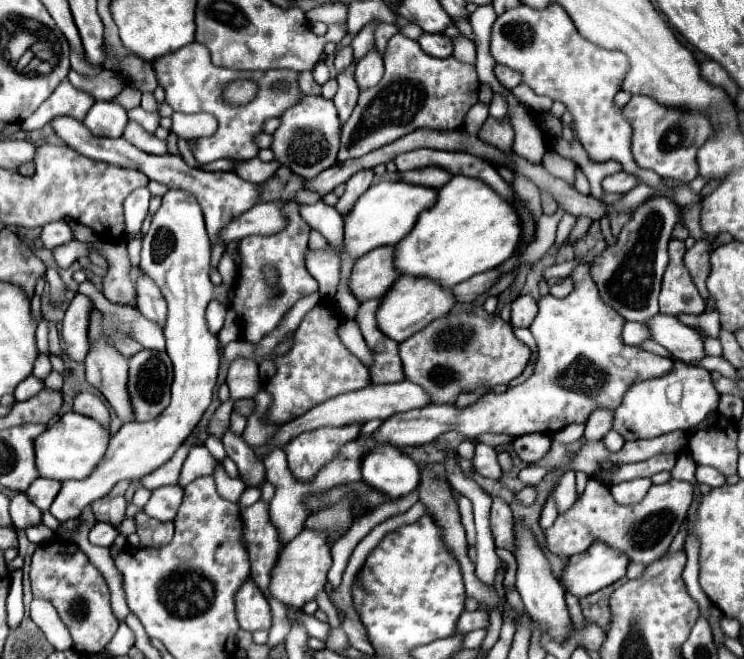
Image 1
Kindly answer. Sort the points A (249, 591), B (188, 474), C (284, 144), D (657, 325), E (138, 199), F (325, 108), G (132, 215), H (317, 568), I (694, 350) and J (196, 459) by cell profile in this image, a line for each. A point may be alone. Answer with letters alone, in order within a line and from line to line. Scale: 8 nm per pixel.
A
B J
C F
D I
E G
H

